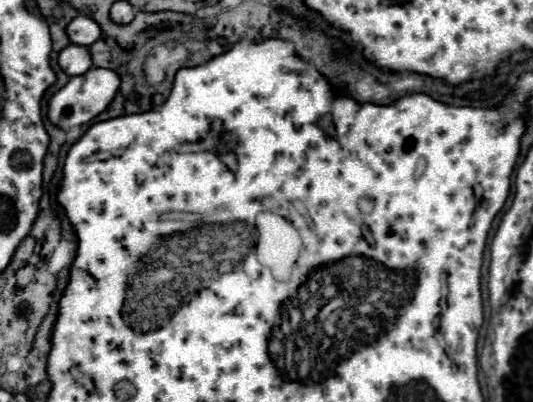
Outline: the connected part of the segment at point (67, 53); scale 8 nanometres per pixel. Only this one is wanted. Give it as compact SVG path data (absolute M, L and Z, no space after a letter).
M70 43L68 47L60 51L58 65L68 77L74 77L74 75L82 75L84 71L88 71L92 67L92 61L90 61L90 53L86 47Z

